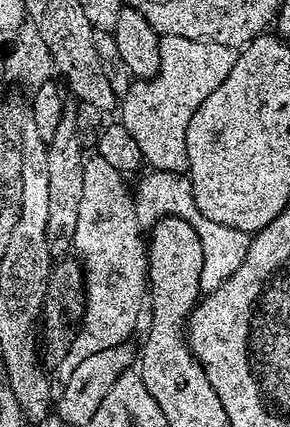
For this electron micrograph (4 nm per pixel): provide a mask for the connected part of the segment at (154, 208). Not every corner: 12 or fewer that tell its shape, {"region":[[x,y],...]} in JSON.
{"region":[[149,171],[135,185],[142,228],[186,220],[202,243],[203,293],[241,266],[251,235],[202,216],[189,175]]}

